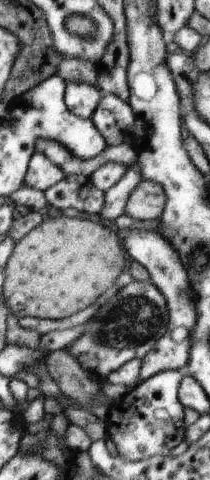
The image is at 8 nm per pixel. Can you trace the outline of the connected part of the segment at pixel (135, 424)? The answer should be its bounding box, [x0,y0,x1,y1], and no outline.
[104,369,186,461]

